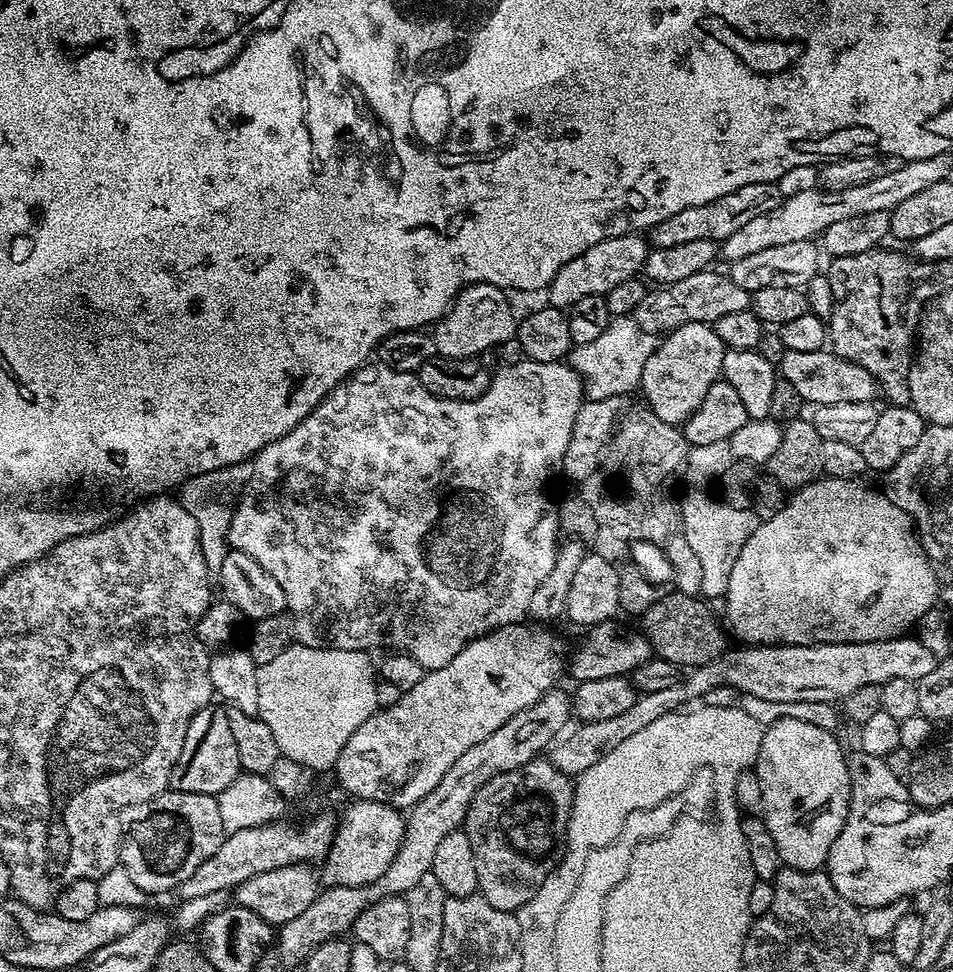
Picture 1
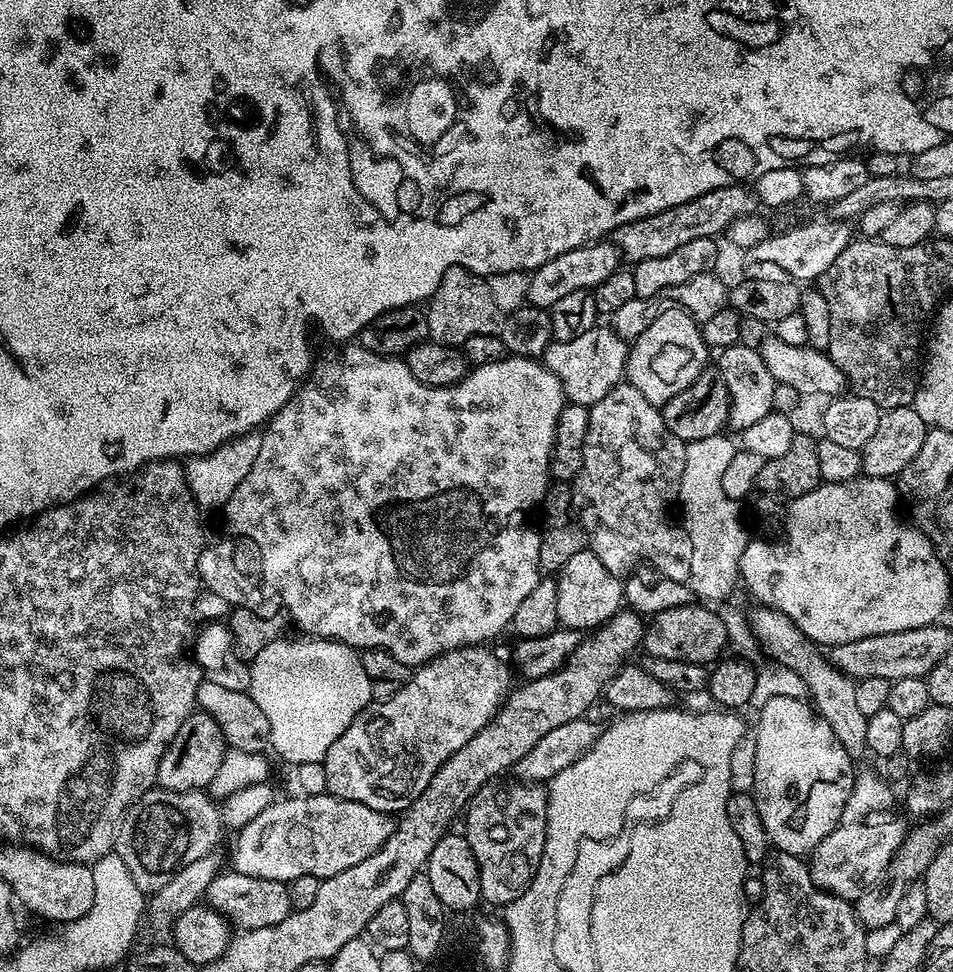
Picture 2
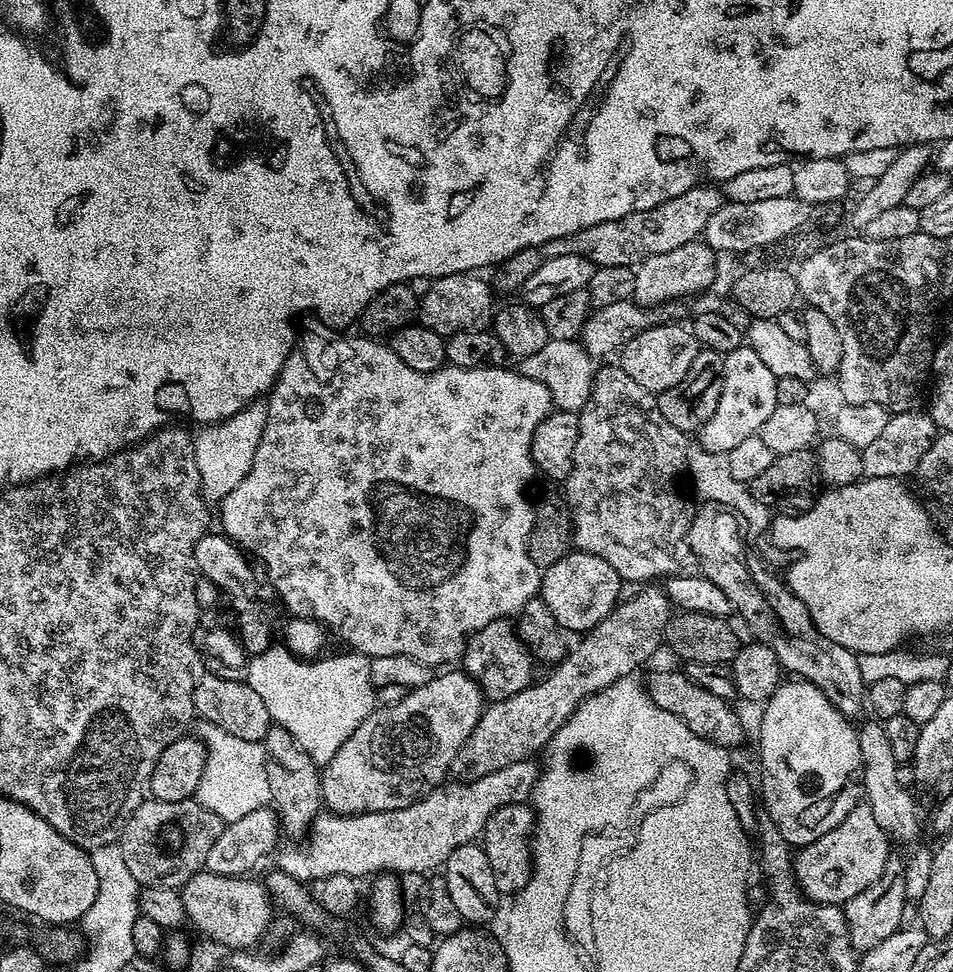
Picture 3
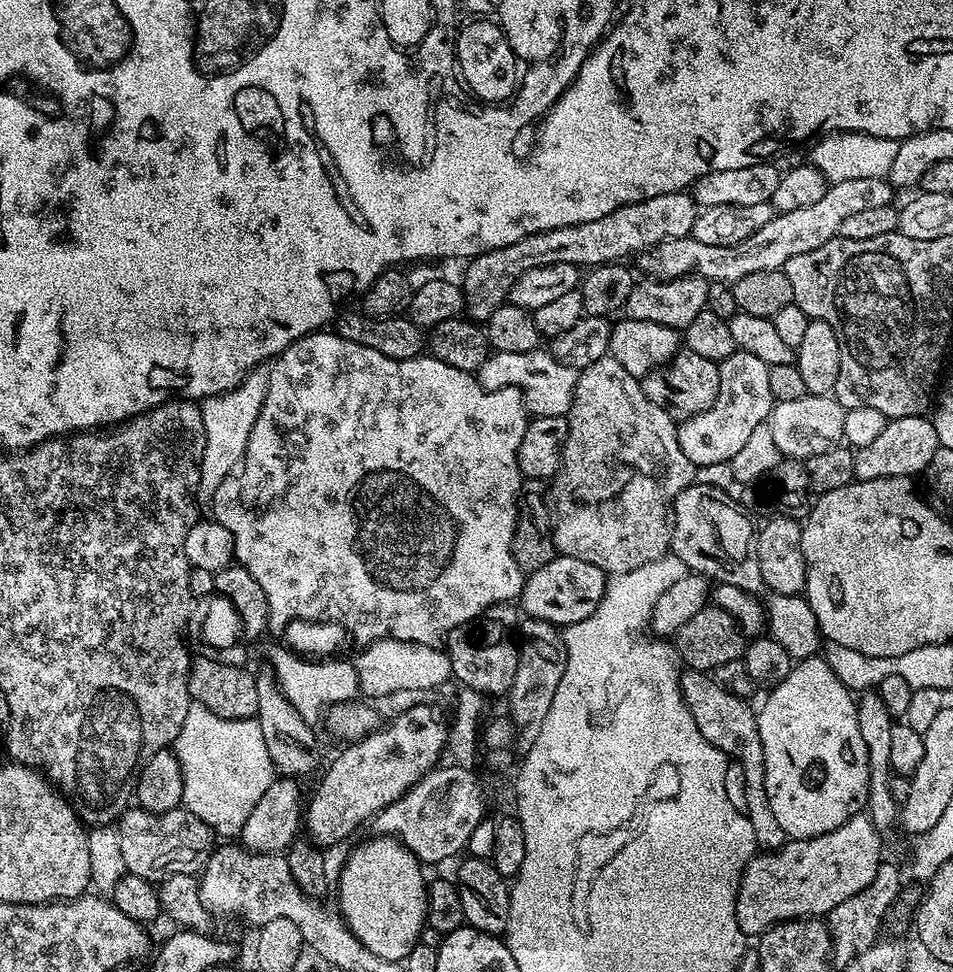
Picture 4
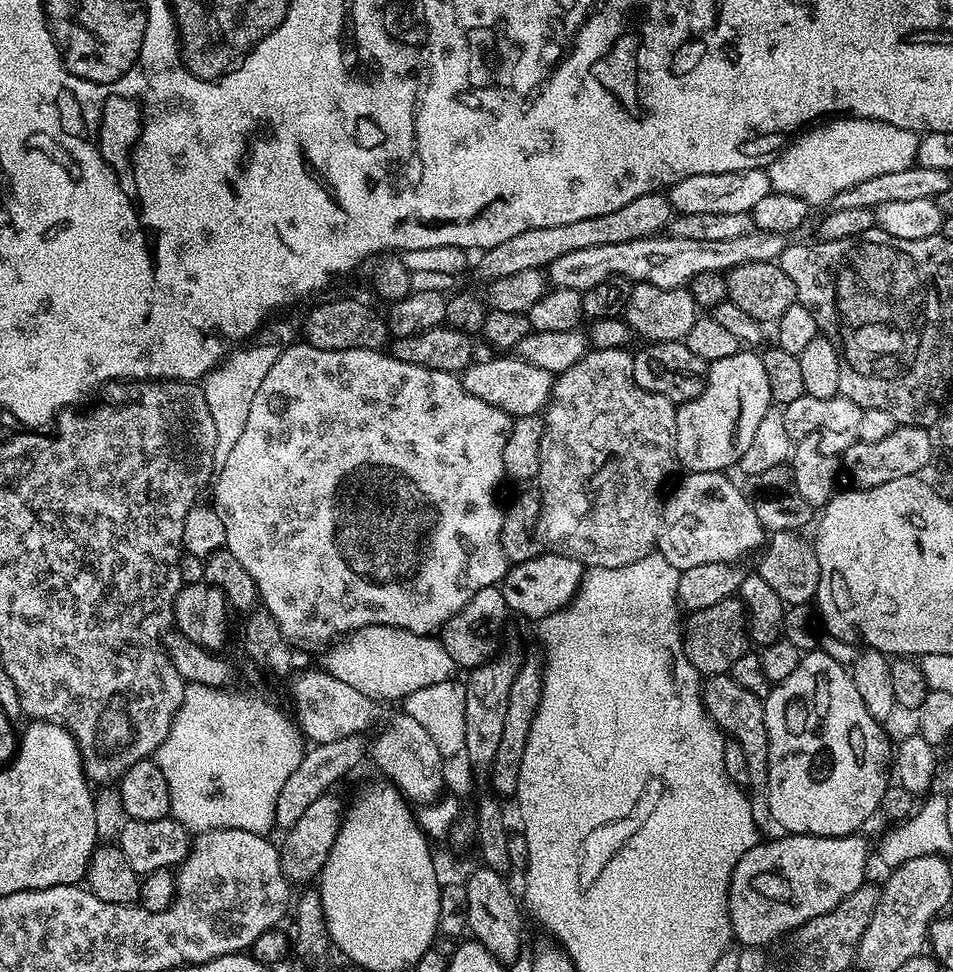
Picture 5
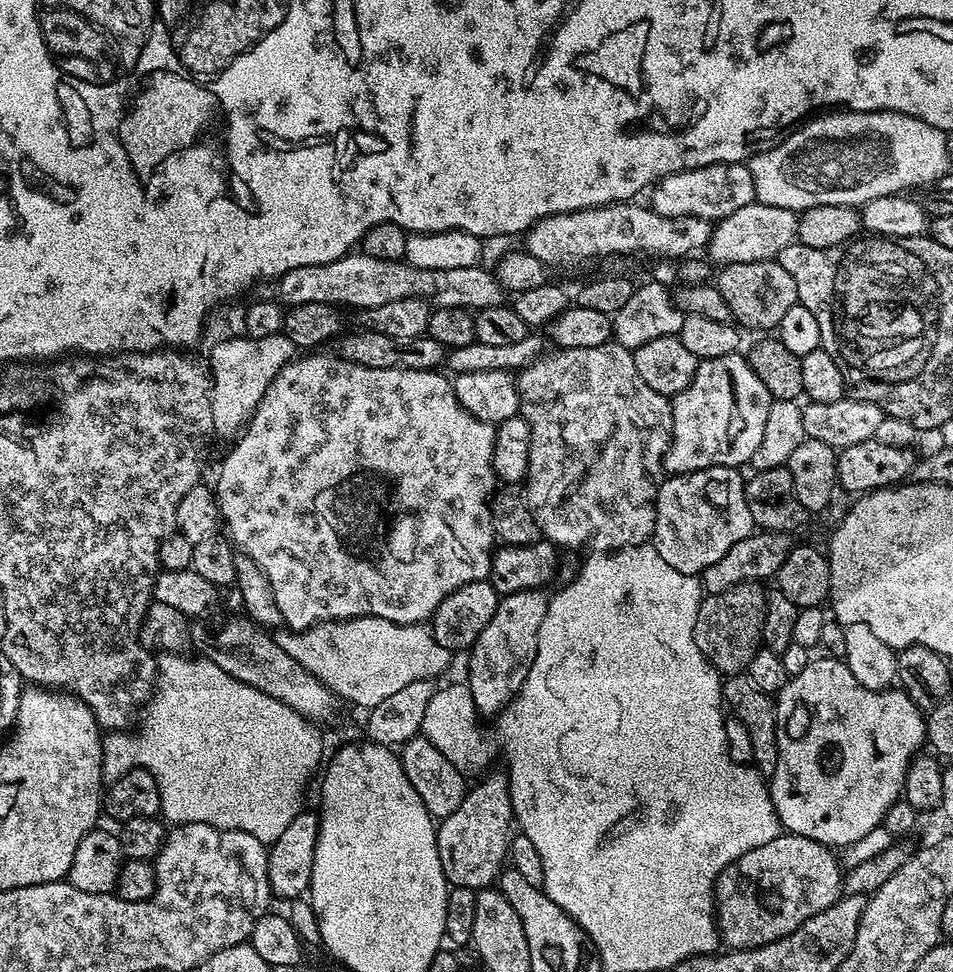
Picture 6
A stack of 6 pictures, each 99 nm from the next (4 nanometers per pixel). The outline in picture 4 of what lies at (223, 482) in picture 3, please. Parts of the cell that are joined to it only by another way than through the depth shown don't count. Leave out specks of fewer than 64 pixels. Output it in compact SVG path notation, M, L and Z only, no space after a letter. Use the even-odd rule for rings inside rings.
M267 367L254 368L234 390L225 392L223 396L210 396L200 404L202 426L206 426L206 446L202 454L198 493L201 501L211 501L214 490L218 490L226 477L239 469L250 442L250 430L254 430L254 422L258 422L262 402L266 402L268 374Z

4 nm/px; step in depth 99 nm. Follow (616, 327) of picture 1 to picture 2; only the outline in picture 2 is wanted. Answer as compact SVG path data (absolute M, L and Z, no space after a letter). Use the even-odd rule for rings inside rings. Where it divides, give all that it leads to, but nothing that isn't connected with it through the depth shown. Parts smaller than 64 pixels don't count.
M597 326L582 334L582 338L574 338L570 342L557 340L549 343L542 363L558 378L565 397L571 403L591 406L604 398L615 384L625 379L628 349L629 345L611 327Z

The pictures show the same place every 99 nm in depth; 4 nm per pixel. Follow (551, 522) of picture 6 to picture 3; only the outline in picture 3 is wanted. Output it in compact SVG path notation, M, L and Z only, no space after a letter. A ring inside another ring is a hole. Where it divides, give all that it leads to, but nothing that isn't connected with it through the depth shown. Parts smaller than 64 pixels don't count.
M613 366L613 368L597 367L596 377L592 379L592 393L586 406L580 409L578 415L580 417L578 446L574 446L572 469L568 479L562 484L562 488L564 488L562 496L572 518L573 545L581 552L589 552L598 558L603 558L605 562L610 562L610 566L614 566L614 570L618 570L621 581L624 582L628 582L628 580L652 582L655 576L667 578L679 573L681 571L680 559L688 552L688 522L690 519L689 509L686 510L686 504L677 487L678 474L680 472L681 475L685 467L690 447L689 441L684 441L687 440L685 432L678 430L678 426L670 426L670 422L666 422L666 418L662 418L662 410L656 405L656 396L646 391L642 386L638 386L638 382L634 382L634 378L630 378L630 374L626 374L626 370L619 366Z

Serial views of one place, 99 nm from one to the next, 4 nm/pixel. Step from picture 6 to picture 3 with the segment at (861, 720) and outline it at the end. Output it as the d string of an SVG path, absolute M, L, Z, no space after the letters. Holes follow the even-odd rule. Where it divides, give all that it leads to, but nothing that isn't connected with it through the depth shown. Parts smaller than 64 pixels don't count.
M799 678L789 679L787 682L781 682L777 689L774 690L773 696L766 701L765 712L762 714L762 724L758 731L760 737L760 772L762 774L758 784L761 789L772 788L772 792L776 796L763 797L763 811L770 814L770 818L774 822L774 826L778 826L778 830L782 834L782 838L786 838L786 842L793 846L803 846L814 842L818 838L822 838L822 834L826 834L830 830L834 830L834 826L838 826L848 817L850 810L854 810L857 804L862 800L862 788L858 781L862 776L862 765L860 762L860 737L857 729L854 727L853 721L849 717L843 716L842 713L832 705L826 698L826 694L822 694L822 690L818 690L818 686L814 686L808 680Z

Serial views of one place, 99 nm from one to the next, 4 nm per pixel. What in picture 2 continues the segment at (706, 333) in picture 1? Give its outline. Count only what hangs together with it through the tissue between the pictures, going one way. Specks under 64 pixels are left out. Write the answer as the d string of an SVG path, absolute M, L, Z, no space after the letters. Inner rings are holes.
M666 310L642 330L637 340L631 341L626 380L640 391L646 402L662 406L696 381L697 374L709 363L708 355L710 349L704 343L701 325L682 310Z

